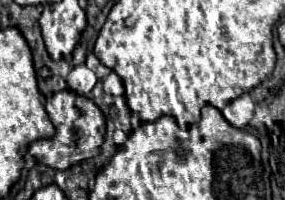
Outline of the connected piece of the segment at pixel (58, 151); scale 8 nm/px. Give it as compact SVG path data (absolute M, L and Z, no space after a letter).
M62 90L56 92L48 98L46 102L46 112L56 128L56 134L46 140L37 140L30 144L28 152L40 162L46 164L54 170L68 170L70 166L94 158L100 152L100 146L104 142L104 132L106 132L106 122L100 112L100 108L86 96L74 94L72 90Z

